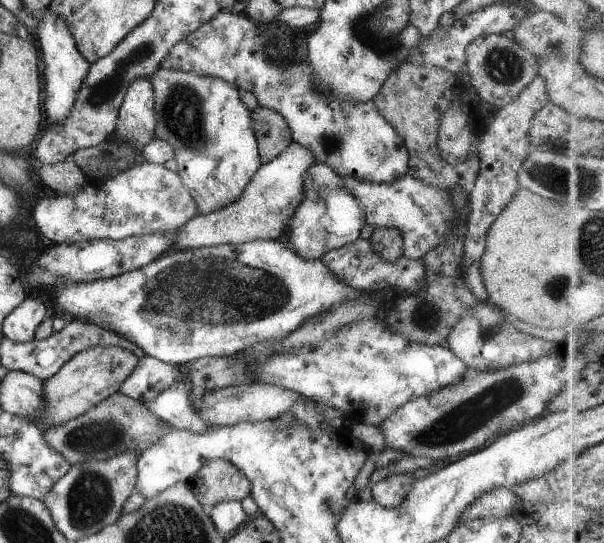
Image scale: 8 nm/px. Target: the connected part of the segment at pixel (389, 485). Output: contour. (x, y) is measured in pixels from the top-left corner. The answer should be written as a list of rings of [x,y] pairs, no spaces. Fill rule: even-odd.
[[[411,473],[389,475],[373,487],[374,501],[383,507],[399,507],[415,481]]]

